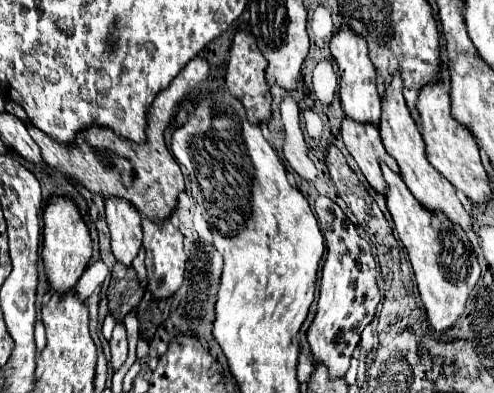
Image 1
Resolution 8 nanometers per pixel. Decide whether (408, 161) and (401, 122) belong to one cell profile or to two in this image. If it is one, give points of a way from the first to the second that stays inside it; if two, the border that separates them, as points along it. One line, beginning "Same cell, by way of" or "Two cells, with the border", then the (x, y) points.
Same cell, by way of (405, 142)

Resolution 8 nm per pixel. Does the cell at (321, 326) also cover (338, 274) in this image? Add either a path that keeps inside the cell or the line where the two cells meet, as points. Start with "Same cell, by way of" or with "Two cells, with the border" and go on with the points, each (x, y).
Same cell, by way of (334, 313)

